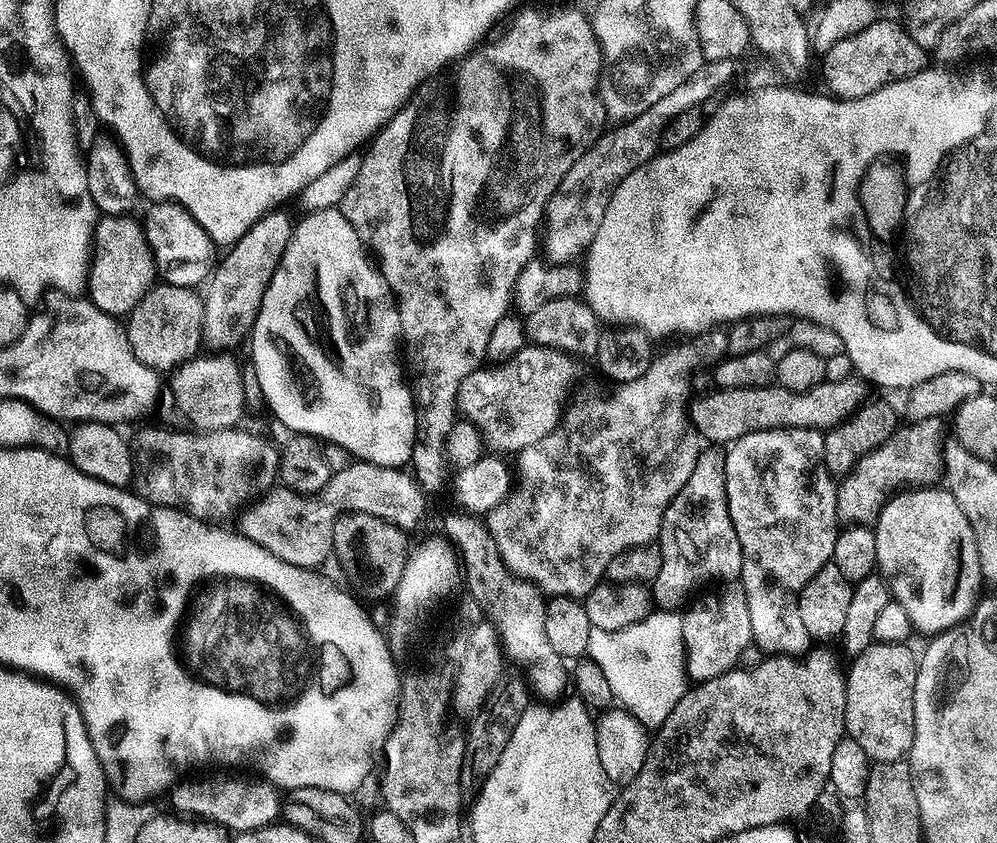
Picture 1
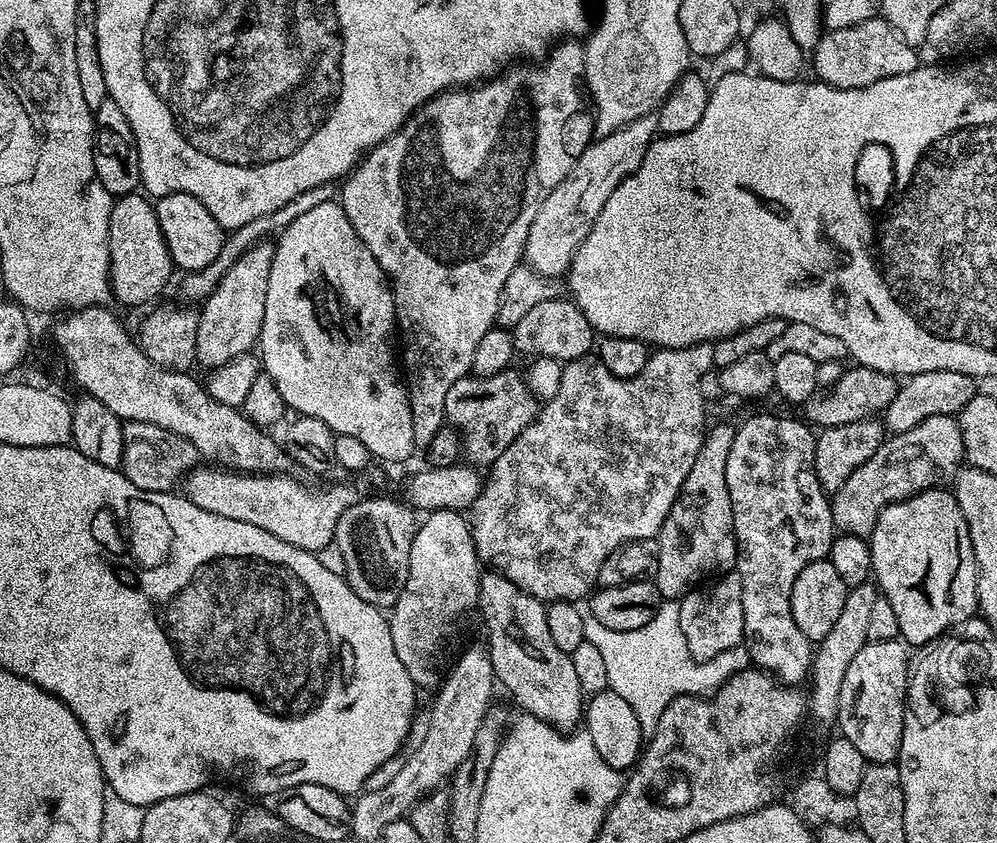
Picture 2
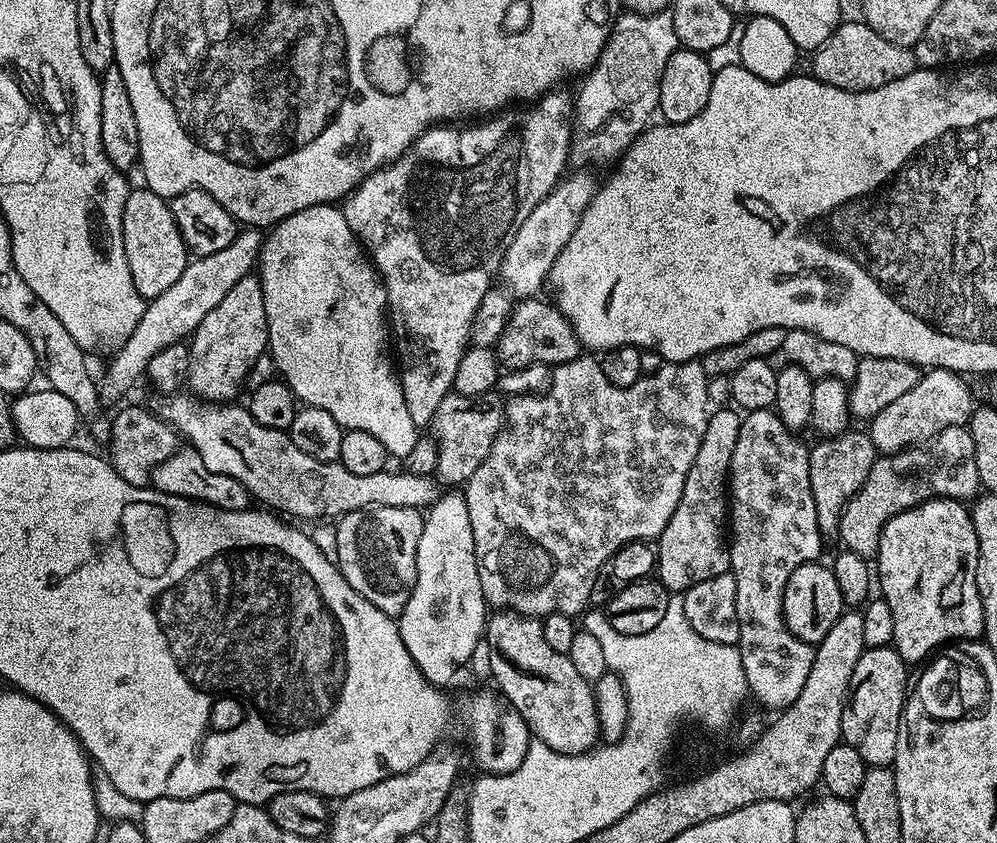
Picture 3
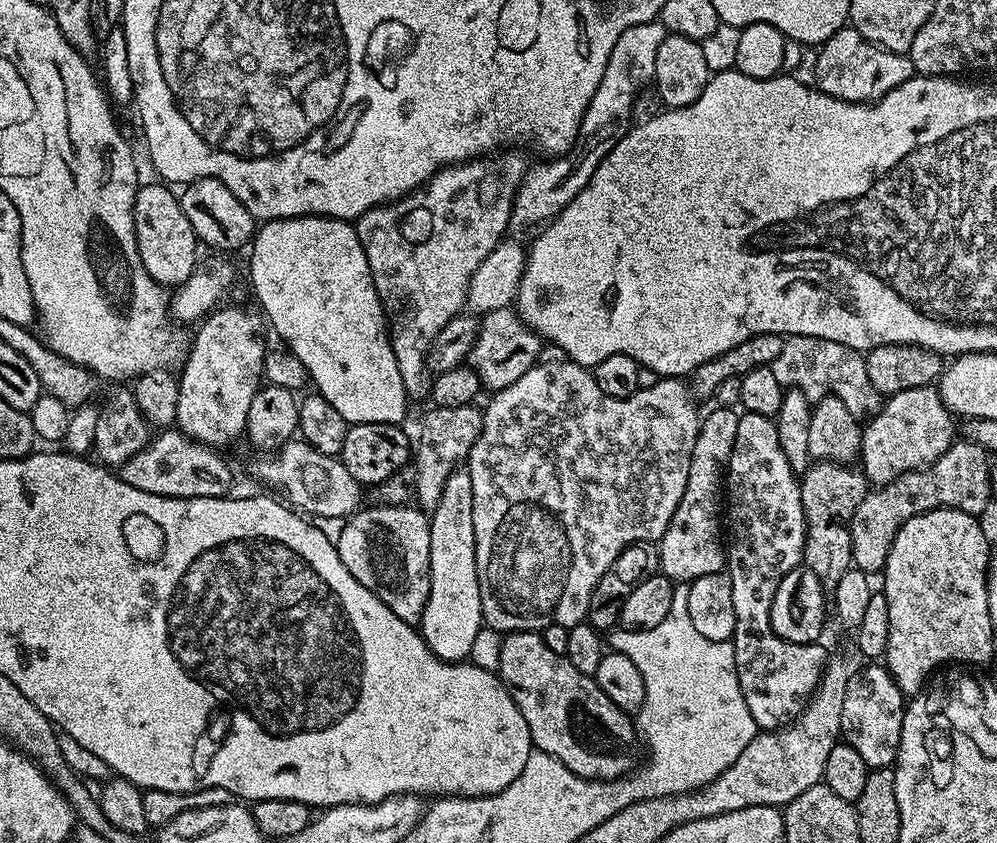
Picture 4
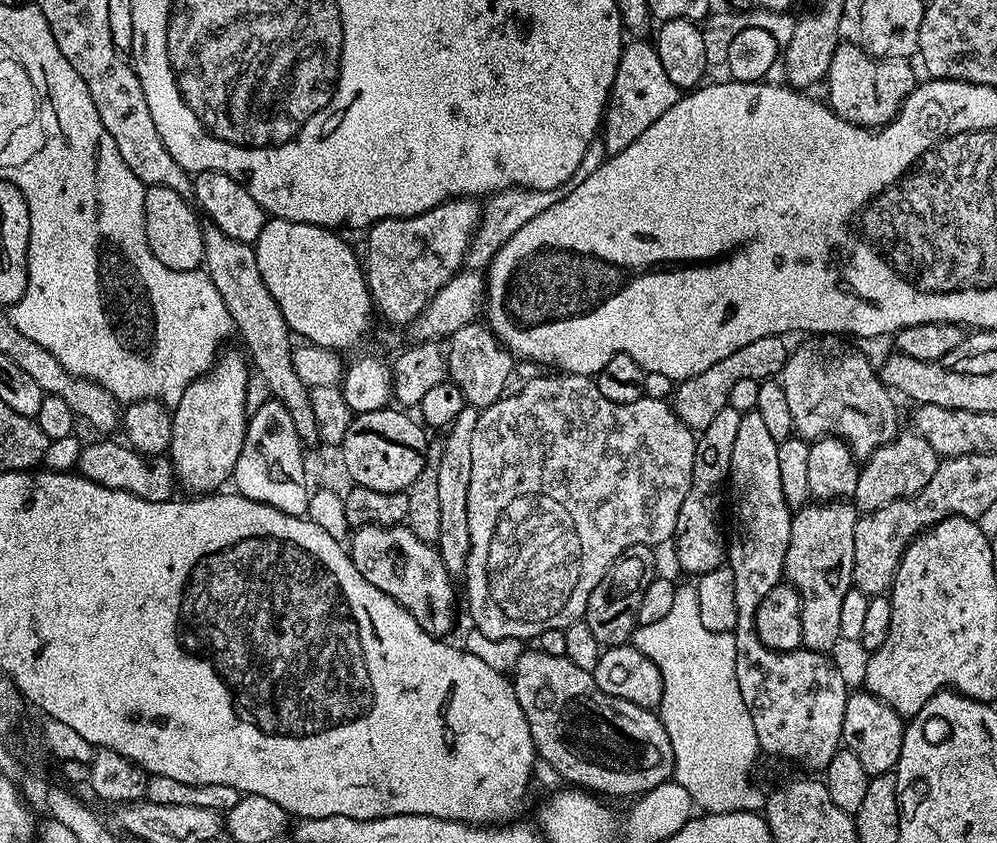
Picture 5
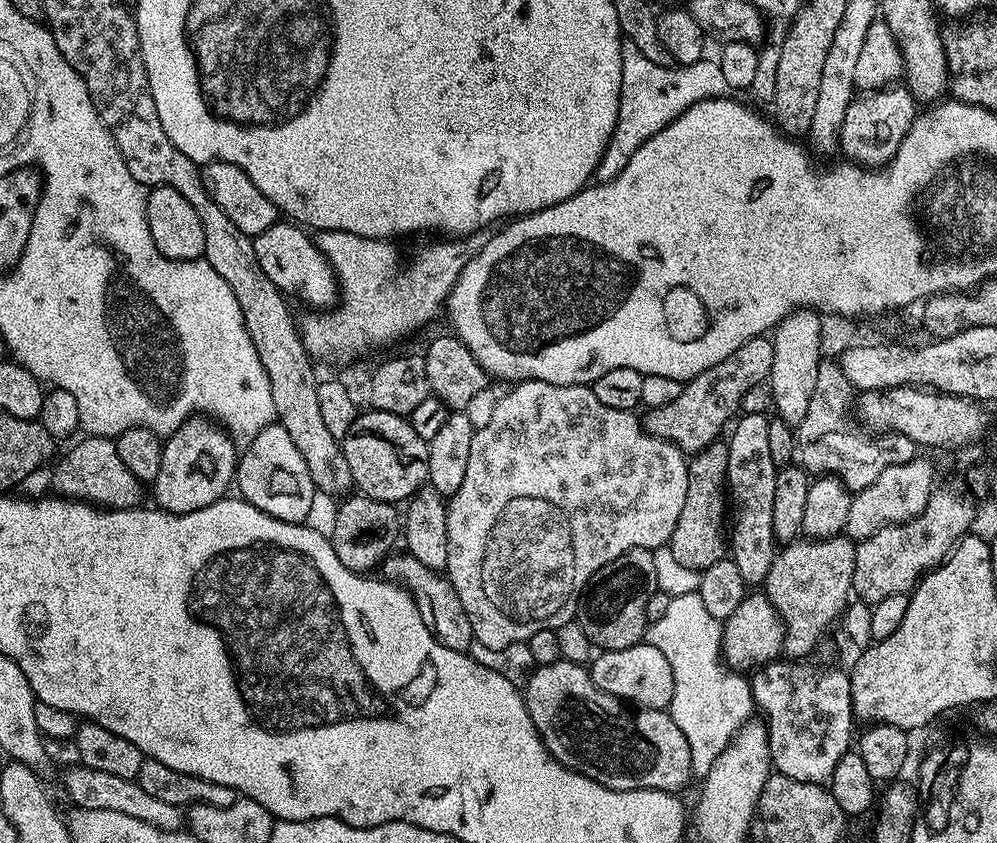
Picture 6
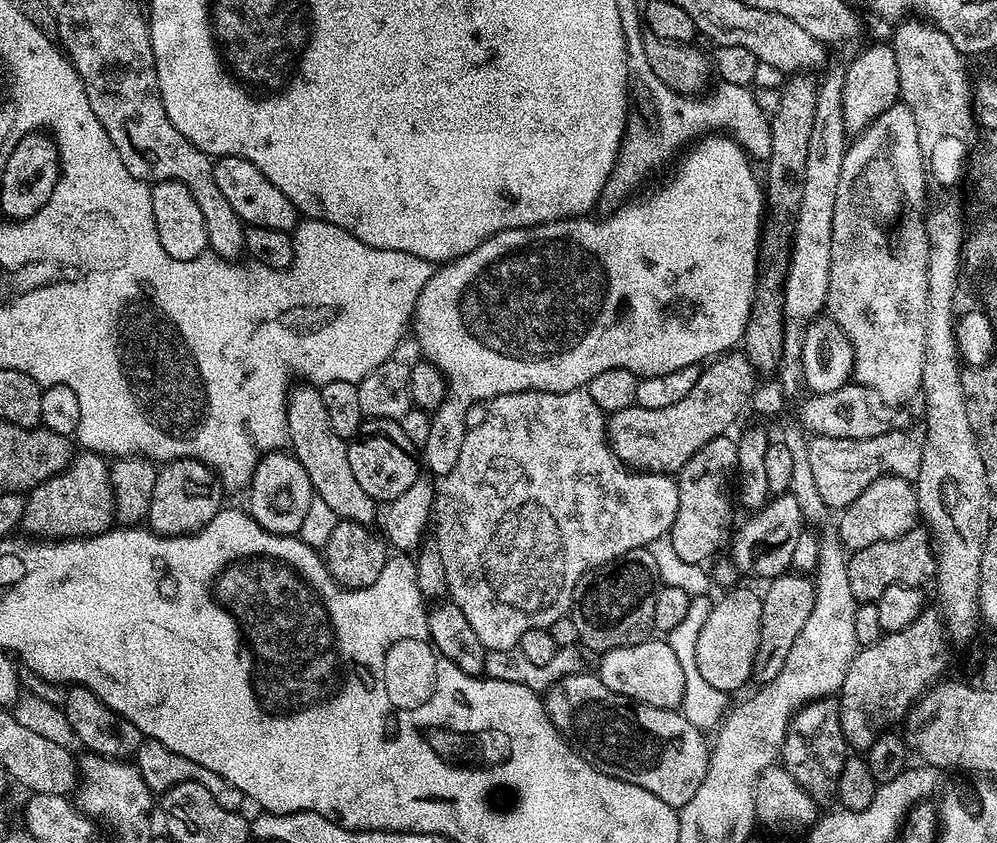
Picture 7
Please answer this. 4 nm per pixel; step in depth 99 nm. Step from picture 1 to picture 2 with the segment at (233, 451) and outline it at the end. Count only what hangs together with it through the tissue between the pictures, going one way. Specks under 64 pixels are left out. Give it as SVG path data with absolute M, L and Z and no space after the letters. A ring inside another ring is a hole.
M137 420L123 421L123 426L124 454L120 468L124 476L134 482L134 486L138 486L138 490L171 492L181 483L183 477L201 463L200 451L189 440L170 430L162 430L162 426Z

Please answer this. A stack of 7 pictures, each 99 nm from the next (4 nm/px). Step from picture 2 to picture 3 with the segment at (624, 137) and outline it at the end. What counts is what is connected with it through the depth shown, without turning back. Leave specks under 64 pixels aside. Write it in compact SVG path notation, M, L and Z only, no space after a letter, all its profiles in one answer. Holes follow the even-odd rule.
M588 170L573 171L553 188L550 195L530 212L529 217L518 228L510 246L507 247L503 262L500 264L499 277L513 295L520 300L535 297L548 279L558 254L573 237L586 206L593 200L598 182Z

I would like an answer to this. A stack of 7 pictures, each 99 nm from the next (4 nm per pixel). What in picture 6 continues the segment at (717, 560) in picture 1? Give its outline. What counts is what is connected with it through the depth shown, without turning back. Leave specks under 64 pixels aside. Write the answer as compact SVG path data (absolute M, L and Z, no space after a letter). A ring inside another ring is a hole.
M724 442L709 444L688 460L686 506L678 514L670 545L674 558L690 570L703 572L726 556L726 526L724 530L724 500L726 502L728 446Z

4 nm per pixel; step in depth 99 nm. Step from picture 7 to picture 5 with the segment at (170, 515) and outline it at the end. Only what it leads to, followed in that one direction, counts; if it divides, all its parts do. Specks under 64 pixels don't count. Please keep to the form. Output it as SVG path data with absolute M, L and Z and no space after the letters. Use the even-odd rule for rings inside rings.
M234 370L209 371L198 380L192 381L182 398L171 409L172 437L166 453L167 459L172 462L172 472L176 475L177 485L188 494L212 494L224 483L233 479L235 463L242 452L244 435L247 432L249 409L246 407L247 389L246 380Z

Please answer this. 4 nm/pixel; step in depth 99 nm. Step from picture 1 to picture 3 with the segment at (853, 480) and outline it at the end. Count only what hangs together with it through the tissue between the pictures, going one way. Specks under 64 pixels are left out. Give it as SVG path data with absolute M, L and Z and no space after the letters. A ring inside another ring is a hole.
M950 426L919 446L903 448L901 452L877 455L866 482L844 504L840 515L838 540L849 552L865 558L875 557L880 549L884 524L906 509L928 500L950 499L967 501L981 491L978 466L974 462L974 438L967 427Z

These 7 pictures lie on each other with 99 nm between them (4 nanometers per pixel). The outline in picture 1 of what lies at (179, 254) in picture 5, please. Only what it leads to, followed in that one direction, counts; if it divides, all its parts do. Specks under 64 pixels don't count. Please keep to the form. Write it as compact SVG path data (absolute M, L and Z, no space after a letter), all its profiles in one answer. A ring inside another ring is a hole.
M101 215L92 231L92 254L88 270L87 299L98 310L117 318L127 317L152 285L157 283L156 263L146 242L144 225L135 215Z

